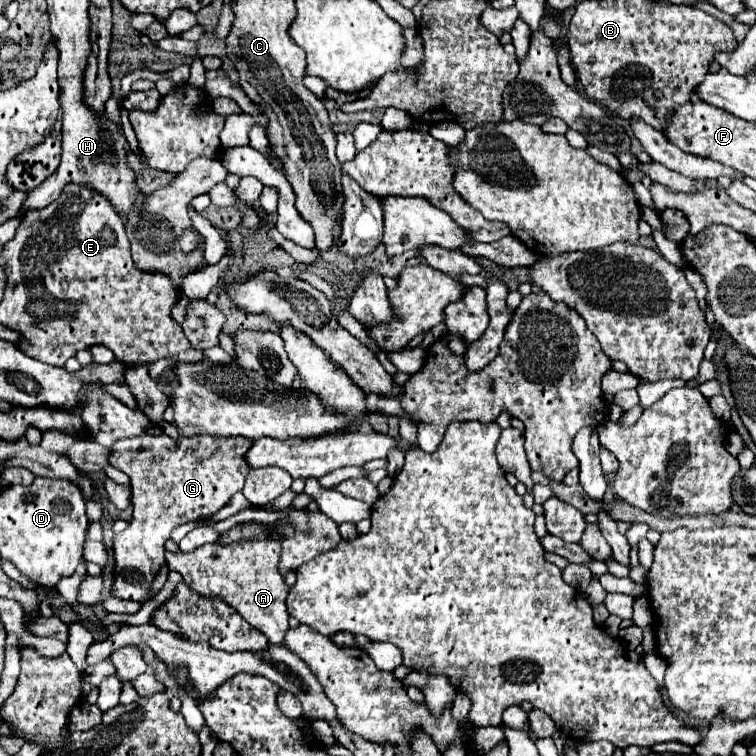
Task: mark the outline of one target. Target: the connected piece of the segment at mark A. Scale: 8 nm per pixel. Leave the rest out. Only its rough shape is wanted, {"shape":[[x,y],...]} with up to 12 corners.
{"shape":[[278,543],[166,551],[168,567],[222,599],[270,643],[288,631]]}

